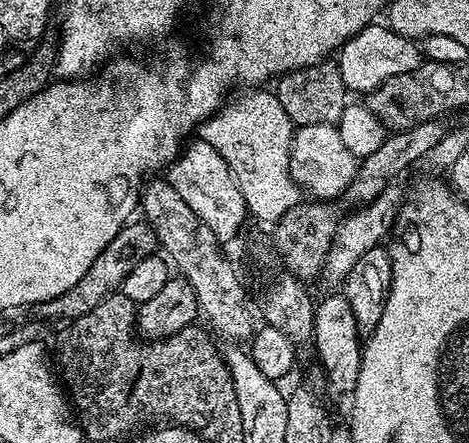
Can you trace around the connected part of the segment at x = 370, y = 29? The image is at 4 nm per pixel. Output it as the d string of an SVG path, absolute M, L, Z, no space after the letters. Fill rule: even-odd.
M373 22L342 46L336 58L338 70L351 93L367 94L382 86L384 80L418 68L424 60L424 52L417 46L419 45L413 39L400 36L389 25Z

